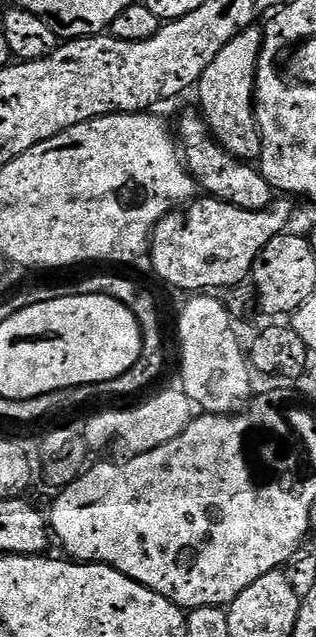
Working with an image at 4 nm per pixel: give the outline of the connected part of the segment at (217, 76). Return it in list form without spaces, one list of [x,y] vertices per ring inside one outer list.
[[[258,28],[242,31],[204,68],[204,76],[198,81],[196,95],[202,101],[201,111],[220,145],[243,160],[254,160],[262,153],[262,136],[258,132],[258,119],[254,115],[254,81],[258,76],[258,63],[264,43]]]

